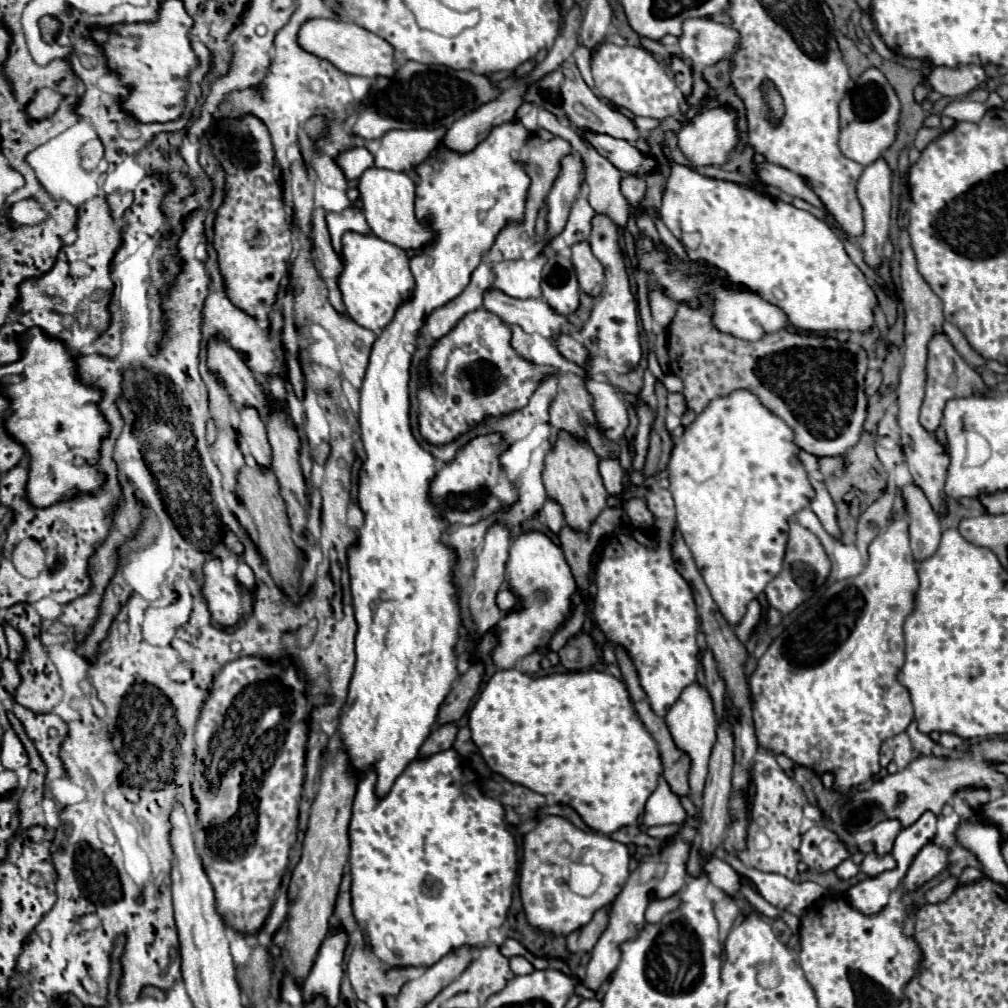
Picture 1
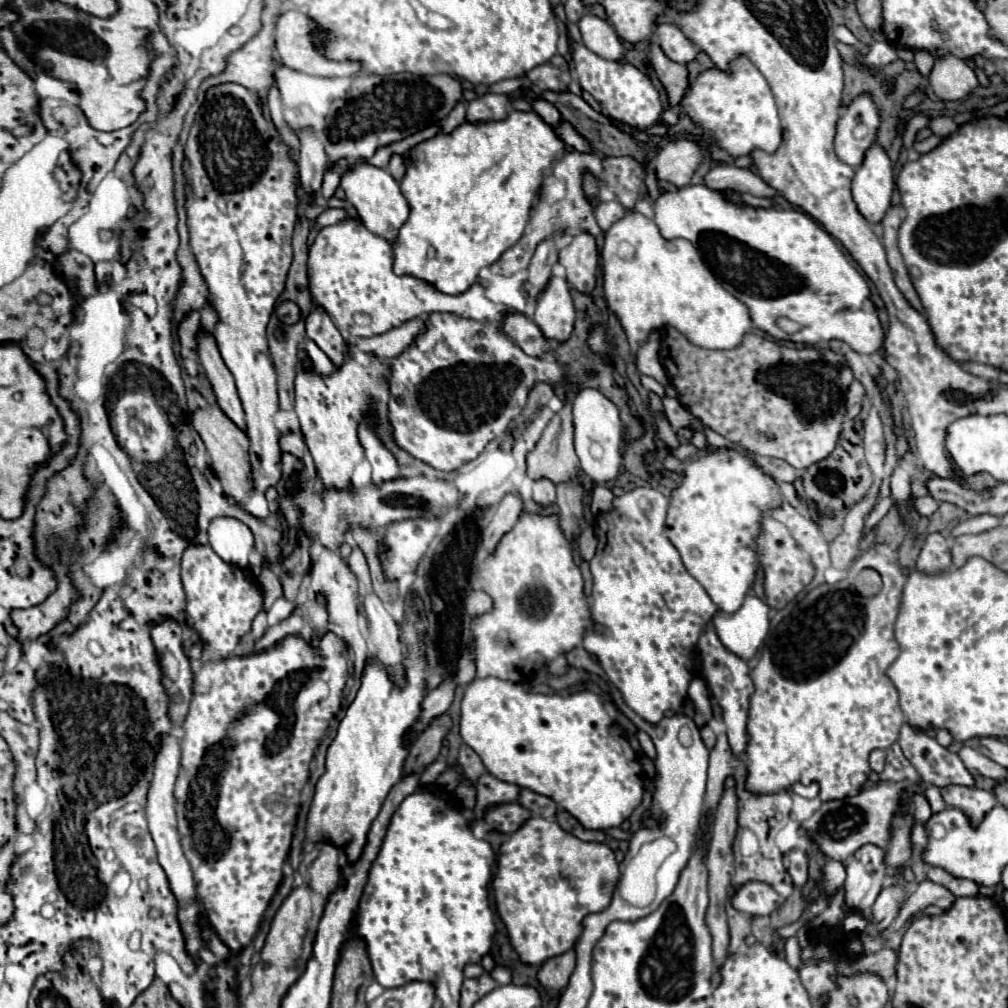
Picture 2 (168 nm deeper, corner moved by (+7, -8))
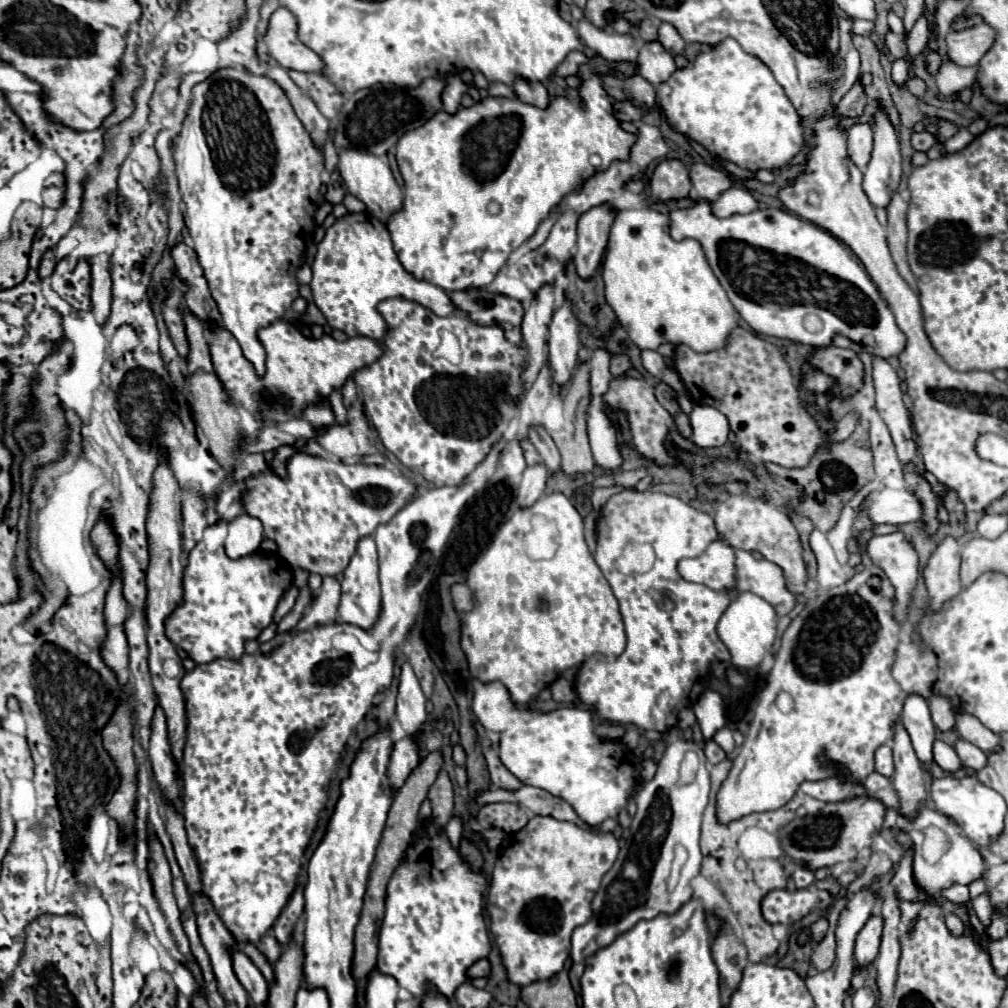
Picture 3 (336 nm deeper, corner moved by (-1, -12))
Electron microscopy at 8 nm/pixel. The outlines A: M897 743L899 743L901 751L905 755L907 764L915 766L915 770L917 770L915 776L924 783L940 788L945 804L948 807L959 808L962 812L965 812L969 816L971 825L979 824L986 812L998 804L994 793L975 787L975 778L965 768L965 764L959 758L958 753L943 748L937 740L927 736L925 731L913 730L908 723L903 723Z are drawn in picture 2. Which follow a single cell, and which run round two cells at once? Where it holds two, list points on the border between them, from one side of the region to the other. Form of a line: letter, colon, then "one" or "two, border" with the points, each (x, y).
A: two, border (974, 787), (947, 785), (941, 789)

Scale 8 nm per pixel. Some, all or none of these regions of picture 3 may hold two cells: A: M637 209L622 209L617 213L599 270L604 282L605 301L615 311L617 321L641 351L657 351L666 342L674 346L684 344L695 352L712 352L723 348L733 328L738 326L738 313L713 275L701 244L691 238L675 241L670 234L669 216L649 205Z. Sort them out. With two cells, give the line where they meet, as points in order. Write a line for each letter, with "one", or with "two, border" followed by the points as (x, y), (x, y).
A: one

